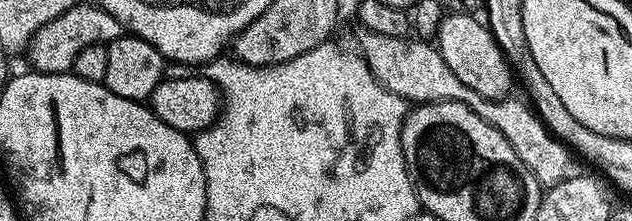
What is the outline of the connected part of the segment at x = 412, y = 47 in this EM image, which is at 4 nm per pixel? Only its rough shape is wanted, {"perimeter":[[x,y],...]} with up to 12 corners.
{"perimeter":[[367,30],[359,54],[413,105],[467,105],[495,125],[542,188],[574,156],[524,98],[485,99],[432,42]]}

